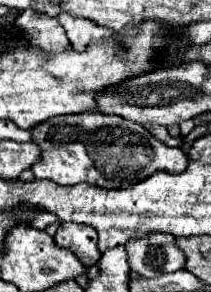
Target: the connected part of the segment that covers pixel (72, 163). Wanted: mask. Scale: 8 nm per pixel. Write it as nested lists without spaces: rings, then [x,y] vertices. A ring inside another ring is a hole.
[[[74,113],[60,115],[40,125],[32,127],[32,139],[42,147],[42,159],[32,167],[36,179],[50,179],[60,185],[90,183],[106,189],[120,189],[136,185],[156,171],[184,171],[186,153],[178,147],[168,147],[158,141],[146,127],[136,123],[124,123],[120,127],[106,125],[104,119],[86,119],[86,117],[110,117],[102,113]],[[86,119],[86,121],[84,121]],[[154,141],[154,147],[150,143]]]

